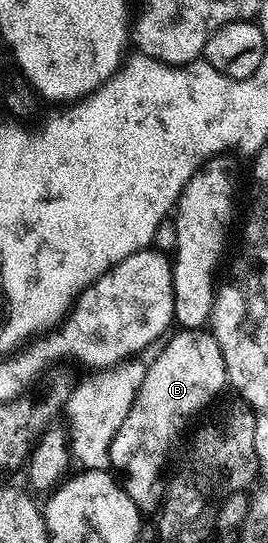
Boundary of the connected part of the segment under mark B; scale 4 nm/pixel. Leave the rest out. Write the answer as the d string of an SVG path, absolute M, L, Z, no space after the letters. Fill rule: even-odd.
M199 328L181 329L175 333L159 356L148 362L143 383L110 445L110 466L119 474L135 507L145 515L149 515L153 508L154 512L163 501L161 468L171 457L165 450L166 445L172 441L174 433L181 430L185 417L193 410L204 412L209 409L227 389L227 382L222 378L223 351L219 351L219 343L212 332Z

